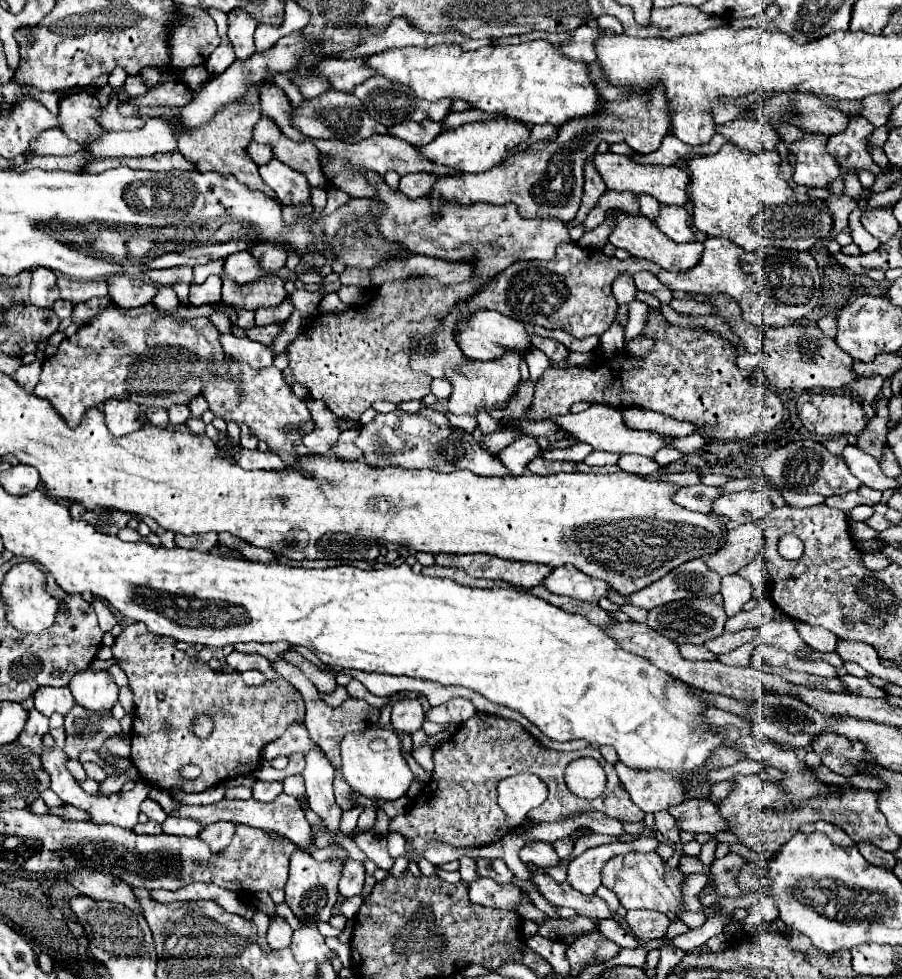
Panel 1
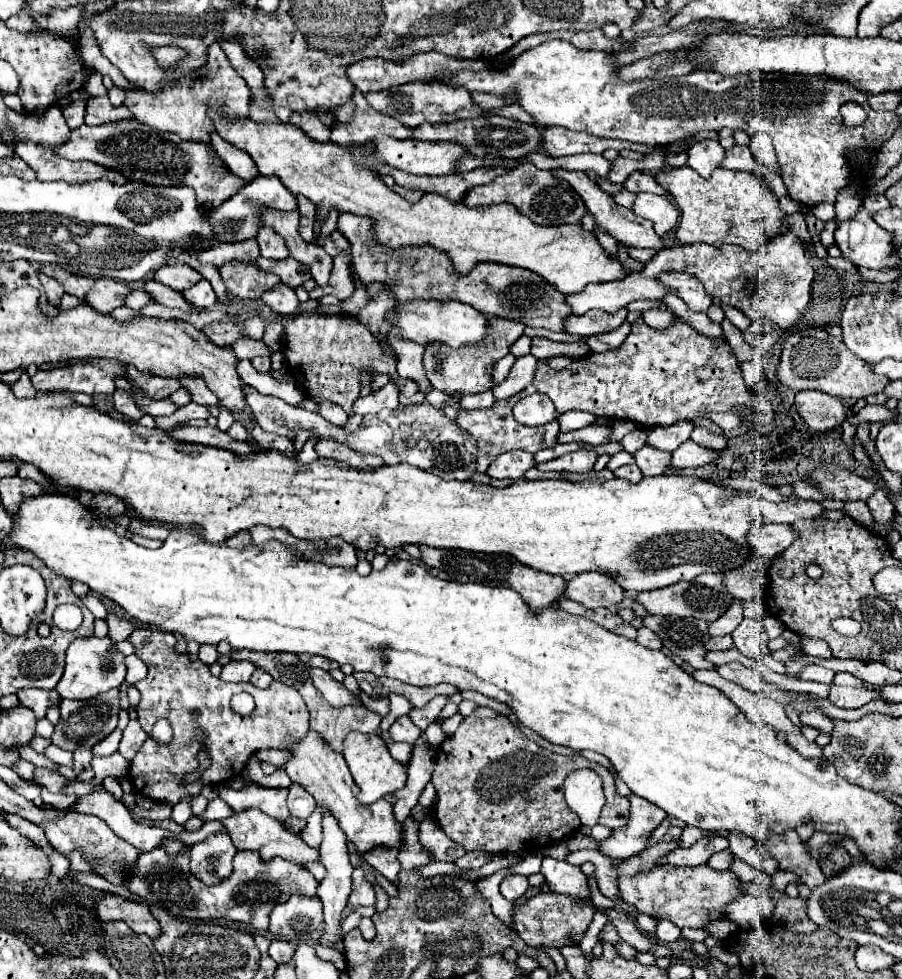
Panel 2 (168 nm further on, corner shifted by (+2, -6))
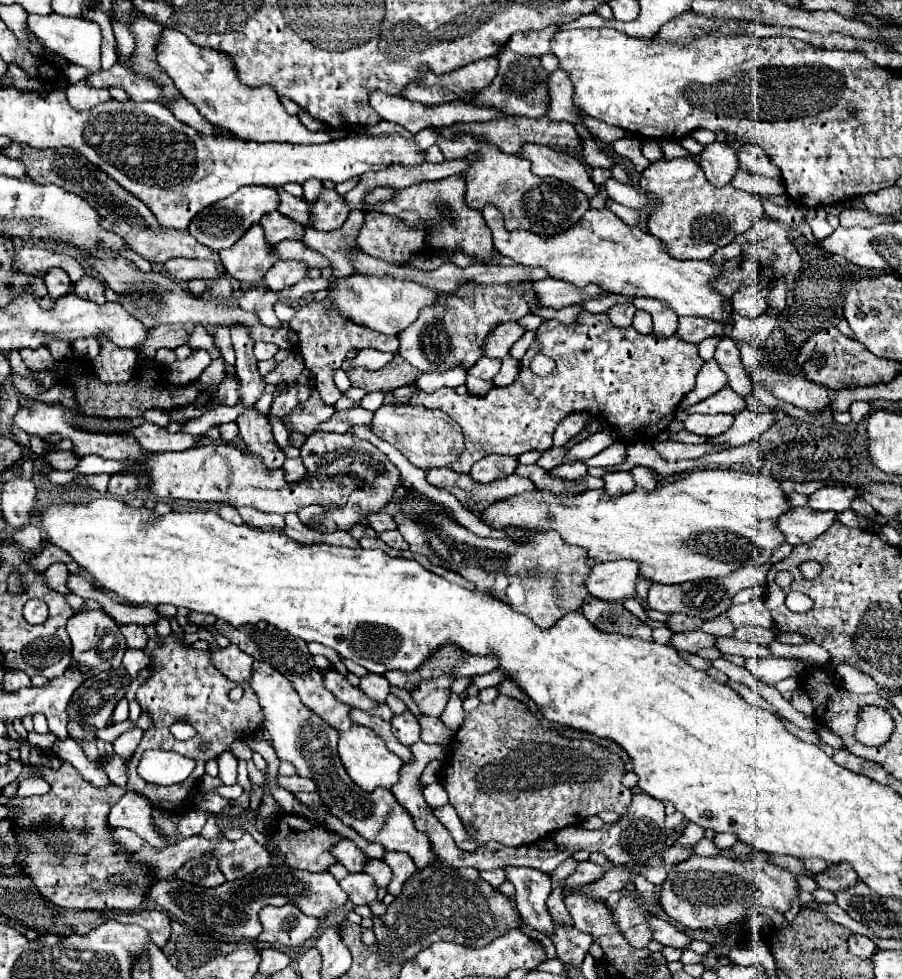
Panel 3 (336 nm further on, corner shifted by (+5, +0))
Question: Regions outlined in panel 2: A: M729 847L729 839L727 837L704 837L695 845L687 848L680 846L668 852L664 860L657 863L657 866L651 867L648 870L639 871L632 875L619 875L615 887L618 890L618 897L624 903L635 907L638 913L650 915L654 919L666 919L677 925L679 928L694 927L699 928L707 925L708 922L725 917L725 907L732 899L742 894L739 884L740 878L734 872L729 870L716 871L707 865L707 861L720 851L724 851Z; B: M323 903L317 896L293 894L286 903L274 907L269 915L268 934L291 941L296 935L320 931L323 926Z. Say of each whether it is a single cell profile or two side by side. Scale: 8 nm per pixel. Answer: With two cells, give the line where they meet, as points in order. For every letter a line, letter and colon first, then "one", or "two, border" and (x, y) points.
A: two, border (663, 860), (676, 865), (706, 864)
B: one

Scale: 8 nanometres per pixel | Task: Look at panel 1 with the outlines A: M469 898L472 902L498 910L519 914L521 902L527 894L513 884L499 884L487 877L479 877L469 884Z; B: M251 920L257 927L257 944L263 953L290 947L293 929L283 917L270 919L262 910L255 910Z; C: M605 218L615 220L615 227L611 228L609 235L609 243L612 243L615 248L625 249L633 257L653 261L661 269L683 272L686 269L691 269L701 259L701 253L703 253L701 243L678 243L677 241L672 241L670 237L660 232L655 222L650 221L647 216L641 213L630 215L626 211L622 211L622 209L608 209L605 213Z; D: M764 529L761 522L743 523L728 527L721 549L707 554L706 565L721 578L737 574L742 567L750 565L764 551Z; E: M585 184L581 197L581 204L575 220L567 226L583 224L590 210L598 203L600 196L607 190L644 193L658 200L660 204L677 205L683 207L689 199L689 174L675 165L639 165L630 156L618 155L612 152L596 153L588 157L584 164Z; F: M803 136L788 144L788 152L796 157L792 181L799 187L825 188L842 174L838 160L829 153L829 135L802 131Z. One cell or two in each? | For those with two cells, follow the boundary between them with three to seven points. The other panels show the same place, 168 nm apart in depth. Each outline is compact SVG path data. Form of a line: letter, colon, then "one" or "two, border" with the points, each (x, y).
A: one
B: two, border (271, 919), (265, 938), (272, 949)
C: one
D: one
E: two, border (593, 156), (592, 163), (603, 178), (607, 189)
F: one

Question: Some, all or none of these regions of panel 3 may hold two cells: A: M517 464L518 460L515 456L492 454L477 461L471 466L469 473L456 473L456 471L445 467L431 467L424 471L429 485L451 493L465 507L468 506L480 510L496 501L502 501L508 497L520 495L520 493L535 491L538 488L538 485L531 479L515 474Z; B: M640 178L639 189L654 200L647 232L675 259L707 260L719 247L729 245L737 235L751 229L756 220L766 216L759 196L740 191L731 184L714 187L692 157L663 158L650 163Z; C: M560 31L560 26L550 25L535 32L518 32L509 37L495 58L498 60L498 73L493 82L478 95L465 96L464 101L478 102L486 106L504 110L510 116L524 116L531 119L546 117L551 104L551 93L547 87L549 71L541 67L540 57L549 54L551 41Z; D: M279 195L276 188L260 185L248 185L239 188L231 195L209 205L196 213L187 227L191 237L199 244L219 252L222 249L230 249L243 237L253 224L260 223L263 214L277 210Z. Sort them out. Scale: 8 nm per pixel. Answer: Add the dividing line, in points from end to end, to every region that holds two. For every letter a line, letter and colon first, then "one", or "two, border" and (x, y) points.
A: two, border (514, 472), (504, 479), (491, 483), (477, 483), (470, 478), (468, 473)
B: one
C: two, border (506, 45), (508, 48), (525, 56), (534, 55), (539, 57)
D: one

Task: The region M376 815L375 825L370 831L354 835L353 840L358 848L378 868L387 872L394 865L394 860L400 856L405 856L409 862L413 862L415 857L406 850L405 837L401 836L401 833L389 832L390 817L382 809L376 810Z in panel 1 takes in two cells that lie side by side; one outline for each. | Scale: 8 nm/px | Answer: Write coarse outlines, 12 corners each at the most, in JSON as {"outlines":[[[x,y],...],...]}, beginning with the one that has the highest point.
{"outlines":[[[376,810],[372,829],[354,835],[358,848],[388,872],[395,862],[387,849],[391,819]],[[389,832],[389,855],[394,860],[405,856],[409,862],[415,857],[406,850],[404,836]]]}

